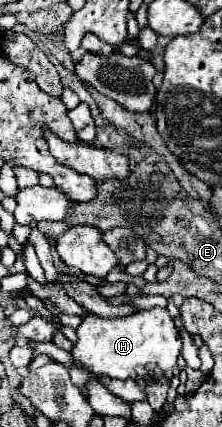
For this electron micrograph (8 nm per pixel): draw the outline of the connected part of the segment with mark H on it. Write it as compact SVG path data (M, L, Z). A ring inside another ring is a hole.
M160 307L150 311L136 311L128 317L116 319L90 315L80 323L76 333L78 341L70 351L74 365L108 379L136 379L136 367L144 367L148 363L156 363L160 369L168 371L176 365L176 359L182 349L174 319L168 315L166 309Z

